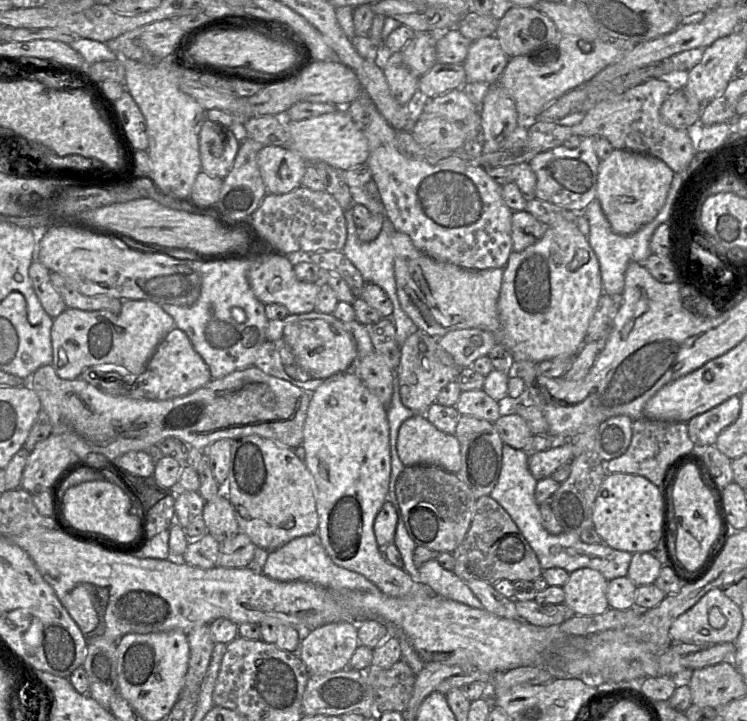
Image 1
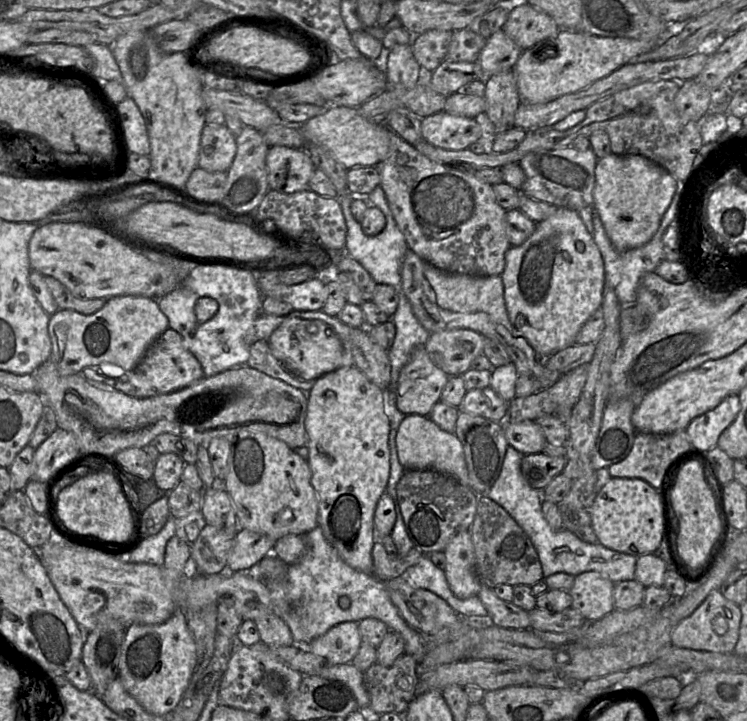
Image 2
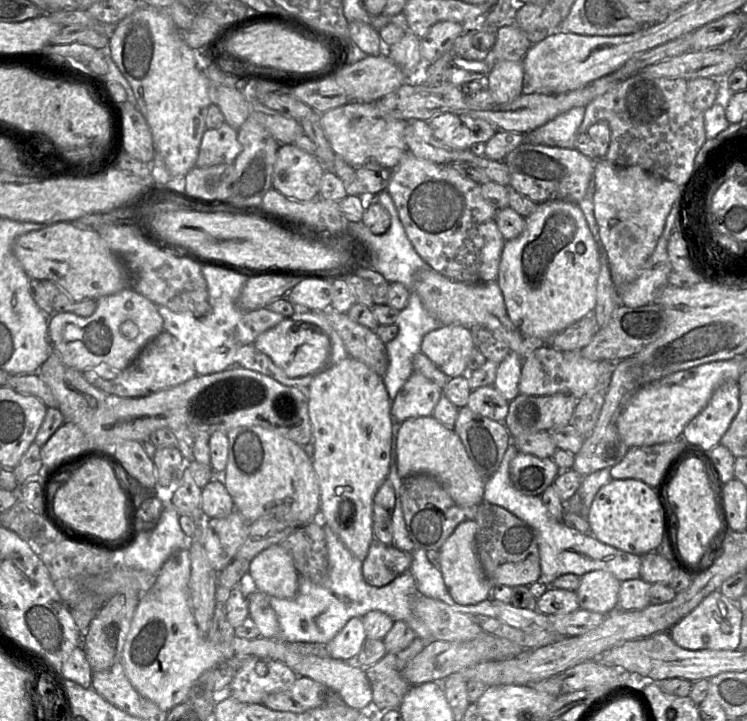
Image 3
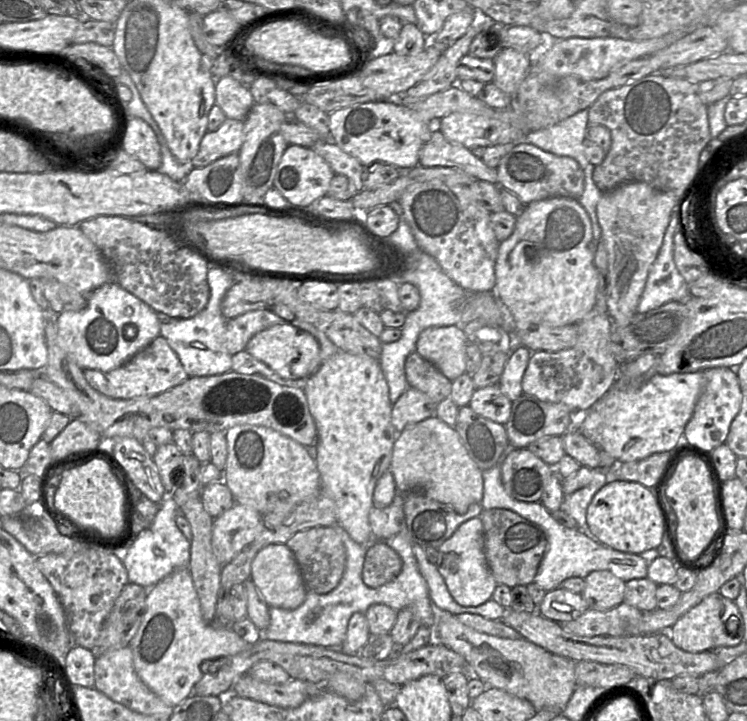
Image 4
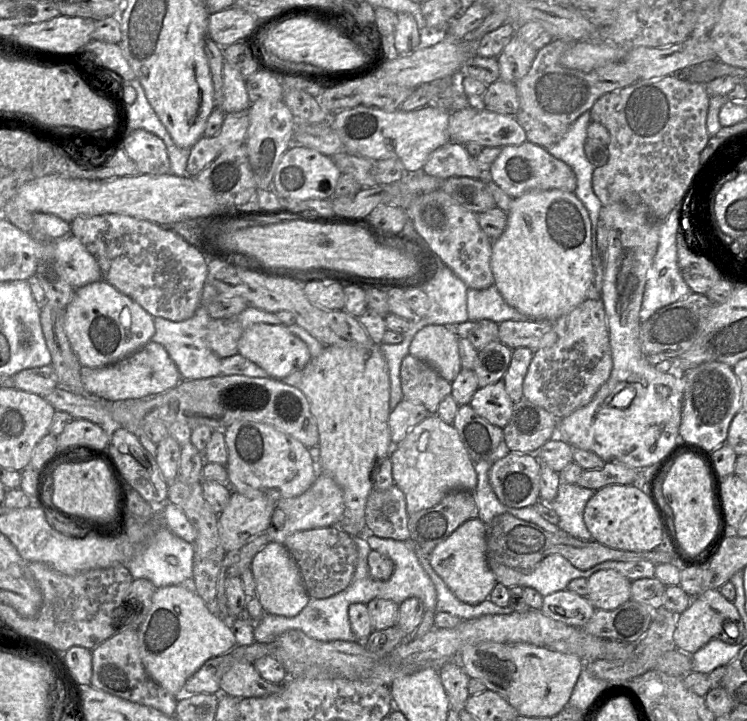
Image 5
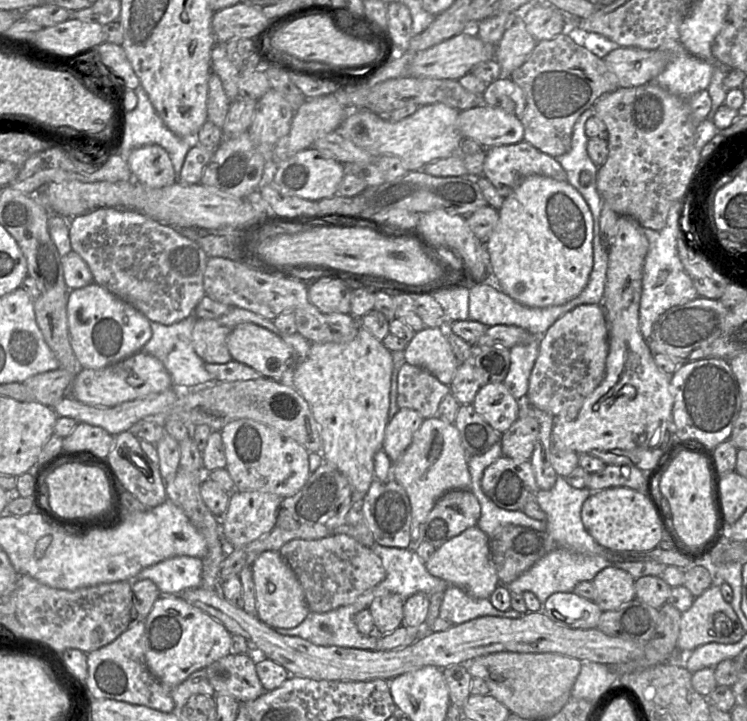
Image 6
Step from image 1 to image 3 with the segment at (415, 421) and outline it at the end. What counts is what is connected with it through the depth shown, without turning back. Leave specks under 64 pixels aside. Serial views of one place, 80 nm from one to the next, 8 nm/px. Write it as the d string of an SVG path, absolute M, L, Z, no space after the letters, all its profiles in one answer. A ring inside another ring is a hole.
M432 415L410 418L400 424L396 464L402 479L416 474L434 477L461 507L479 505L484 500L485 480L477 472L460 437L454 429L446 427Z

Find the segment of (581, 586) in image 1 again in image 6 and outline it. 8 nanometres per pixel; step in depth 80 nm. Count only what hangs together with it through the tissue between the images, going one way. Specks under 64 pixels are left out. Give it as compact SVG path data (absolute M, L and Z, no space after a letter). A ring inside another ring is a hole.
M606 567L596 574L592 583L595 588L594 602L602 611L612 611L635 599L635 579L626 571L616 567Z

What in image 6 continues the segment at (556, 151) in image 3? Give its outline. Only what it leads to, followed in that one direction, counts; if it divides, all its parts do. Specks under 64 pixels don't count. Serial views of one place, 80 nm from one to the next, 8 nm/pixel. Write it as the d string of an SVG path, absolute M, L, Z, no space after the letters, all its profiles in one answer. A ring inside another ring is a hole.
M524 140L516 144L485 149L487 154L483 165L483 176L494 185L498 193L504 198L509 196L525 178L531 175L541 175L558 181L567 181L567 173L557 159L541 152Z

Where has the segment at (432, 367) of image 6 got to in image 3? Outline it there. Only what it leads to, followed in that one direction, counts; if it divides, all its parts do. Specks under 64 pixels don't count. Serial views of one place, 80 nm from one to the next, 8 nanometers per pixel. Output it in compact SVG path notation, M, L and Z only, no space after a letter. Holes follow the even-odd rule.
M446 325L427 333L421 343L425 354L446 376L467 375L468 359L475 348L471 329Z

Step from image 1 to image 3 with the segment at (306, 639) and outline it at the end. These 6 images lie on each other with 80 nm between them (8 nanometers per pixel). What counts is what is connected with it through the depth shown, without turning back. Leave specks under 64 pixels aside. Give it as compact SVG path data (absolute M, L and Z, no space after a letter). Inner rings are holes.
M351 618L344 628L325 645L327 655L336 660L354 662L367 639L361 618Z

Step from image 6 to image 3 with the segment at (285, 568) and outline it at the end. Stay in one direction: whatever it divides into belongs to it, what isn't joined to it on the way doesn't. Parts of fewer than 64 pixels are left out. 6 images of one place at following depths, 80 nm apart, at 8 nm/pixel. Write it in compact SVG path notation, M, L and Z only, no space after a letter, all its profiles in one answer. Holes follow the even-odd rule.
M279 544L270 546L250 561L250 583L269 597L293 599L299 591L300 575L292 557Z

